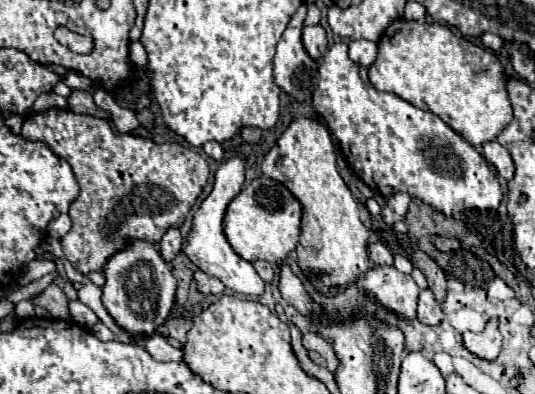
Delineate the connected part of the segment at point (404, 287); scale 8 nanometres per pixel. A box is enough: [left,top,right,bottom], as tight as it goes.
[362,266,420,318]

